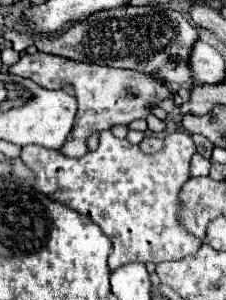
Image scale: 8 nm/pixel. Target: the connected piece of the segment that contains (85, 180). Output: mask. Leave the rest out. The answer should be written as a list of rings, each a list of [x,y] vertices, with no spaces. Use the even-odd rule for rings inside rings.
[[[109,130],[101,132],[101,142],[95,152],[87,152],[83,158],[69,158],[61,152],[43,148],[43,146],[23,146],[21,160],[23,164],[35,174],[33,188],[43,192],[47,198],[61,202],[75,212],[89,216],[107,238],[113,242],[113,252],[109,256],[109,270],[117,270],[131,262],[165,262],[165,260],[179,260],[191,254],[197,254],[201,240],[195,238],[183,222],[177,218],[179,210],[183,208],[179,200],[179,192],[183,184],[191,178],[189,160],[195,154],[195,144],[187,132],[173,132],[163,138],[163,150],[155,154],[145,154],[137,144],[129,140],[115,138]]]

